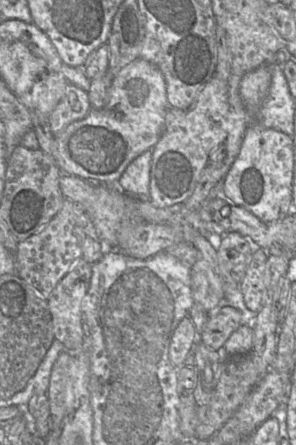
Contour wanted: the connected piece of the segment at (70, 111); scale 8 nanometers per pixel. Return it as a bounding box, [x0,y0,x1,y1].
[48,83,90,136]

